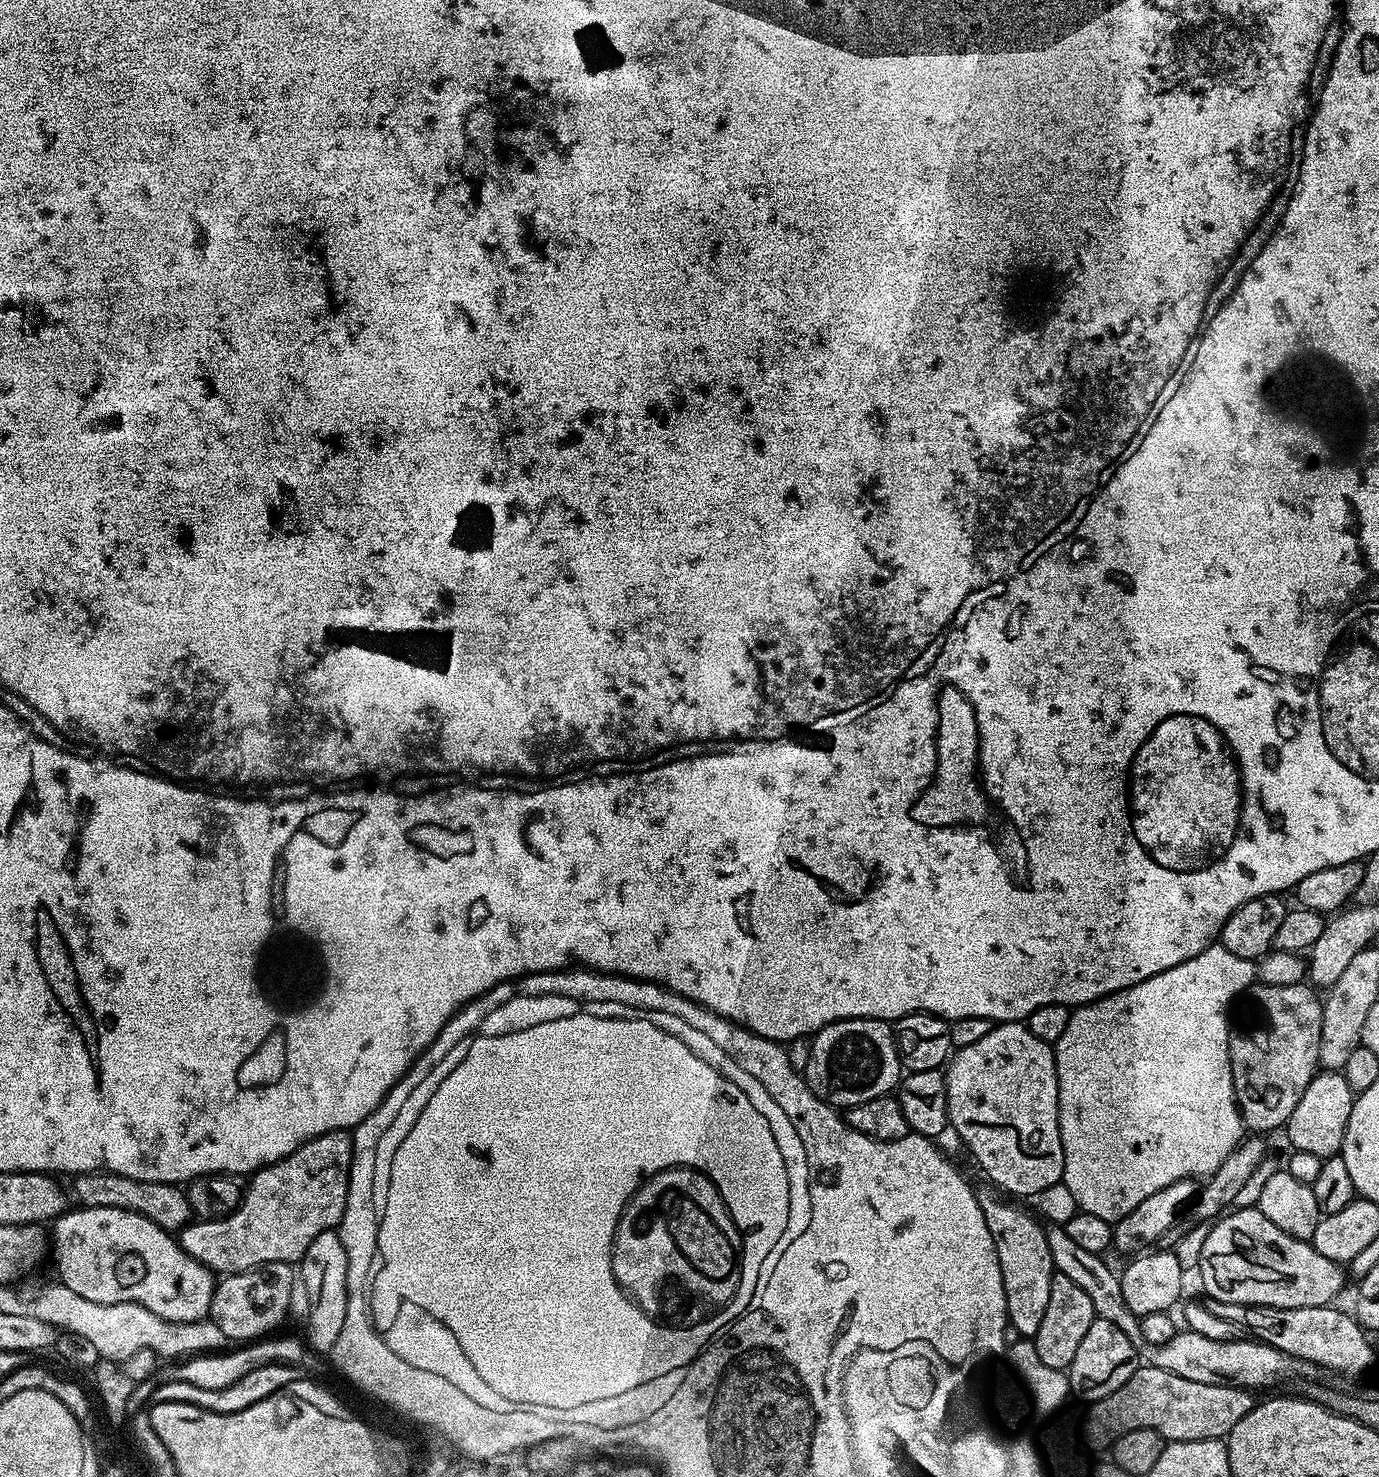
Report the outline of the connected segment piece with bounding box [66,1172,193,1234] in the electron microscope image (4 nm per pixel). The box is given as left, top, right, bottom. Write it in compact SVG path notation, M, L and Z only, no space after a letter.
M78 1172L66 1184L68 1199L73 1205L81 1208L117 1208L142 1214L142 1218L150 1218L158 1226L168 1232L179 1233L185 1224L193 1219L192 1208L185 1189L179 1184L166 1182L146 1182L126 1178L126 1174L113 1172Z

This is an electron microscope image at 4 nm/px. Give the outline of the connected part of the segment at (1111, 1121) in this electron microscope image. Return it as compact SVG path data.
M1212 944L1205 952L1174 966L1170 970L1162 970L1162 974L1154 974L1142 982L1129 988L1118 990L1114 994L1094 1000L1090 1004L1081 1004L1073 1011L1062 1038L1054 1045L1056 1054L1056 1073L1058 1074L1058 1114L1060 1115L1060 1137L1064 1151L1063 1184L1074 1194L1077 1209L1089 1212L1097 1218L1115 1222L1126 1218L1138 1202L1146 1202L1150 1194L1158 1194L1162 1186L1170 1186L1170 1182L1189 1178L1207 1178L1215 1174L1218 1166L1226 1162L1226 1158L1239 1148L1246 1136L1244 1121L1240 1118L1240 1108L1236 1104L1236 1091L1232 1081L1232 1063L1230 1062L1230 1016L1228 1007L1237 998L1252 987L1258 976L1258 964L1255 960L1238 958L1238 954L1230 954L1223 944Z

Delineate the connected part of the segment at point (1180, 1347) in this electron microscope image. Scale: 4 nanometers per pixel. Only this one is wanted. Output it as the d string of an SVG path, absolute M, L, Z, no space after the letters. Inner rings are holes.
M1048 1224L1044 1233L1050 1246L1053 1269L1066 1274L1070 1282L1082 1286L1082 1290L1086 1290L1086 1295L1090 1297L1090 1302L1094 1302L1097 1317L1106 1322L1114 1322L1114 1326L1118 1326L1118 1330L1122 1330L1126 1338L1139 1346L1138 1355L1141 1361L1147 1362L1151 1367L1170 1370L1182 1378L1190 1378L1190 1382L1230 1384L1233 1388L1249 1390L1257 1390L1256 1388L1266 1384L1276 1384L1287 1376L1308 1376L1314 1372L1310 1361L1284 1353L1260 1338L1214 1342L1214 1338L1202 1338L1202 1334L1178 1330L1174 1338L1170 1338L1170 1342L1145 1343L1138 1317L1132 1313L1130 1306L1126 1306L1126 1298L1122 1298L1120 1277L1115 1271L1112 1273L1111 1266L1104 1261L1105 1257L1090 1254L1090 1250L1076 1245L1061 1225Z

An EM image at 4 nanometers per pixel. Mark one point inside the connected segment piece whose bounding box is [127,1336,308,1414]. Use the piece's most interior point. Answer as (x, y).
(210, 1371)

